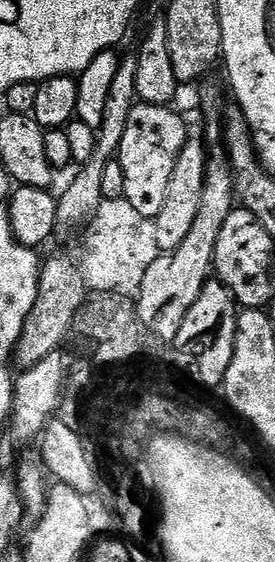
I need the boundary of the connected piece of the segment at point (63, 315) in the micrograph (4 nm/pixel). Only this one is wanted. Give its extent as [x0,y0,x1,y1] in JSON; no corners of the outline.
[16,255,87,369]

